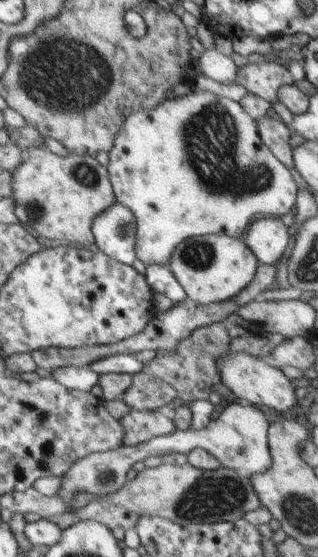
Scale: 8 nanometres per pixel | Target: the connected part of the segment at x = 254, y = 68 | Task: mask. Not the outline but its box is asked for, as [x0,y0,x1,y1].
[236,62,294,102]

